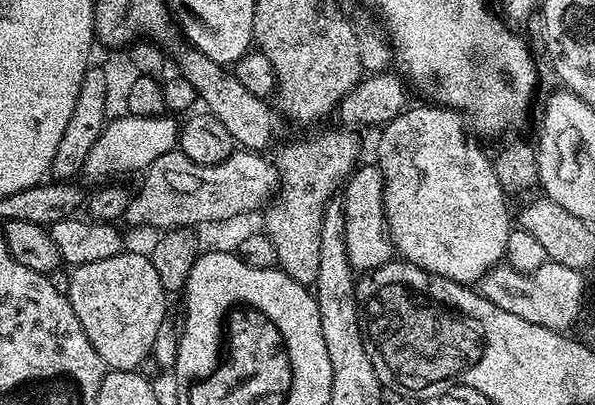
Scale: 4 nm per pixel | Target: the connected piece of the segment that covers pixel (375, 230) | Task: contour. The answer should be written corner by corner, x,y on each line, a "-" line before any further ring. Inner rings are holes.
373,163
355,167
344,185
342,209
346,215
346,253
355,273
370,274
375,268
391,263
395,255
386,231
386,215
382,205
382,172

